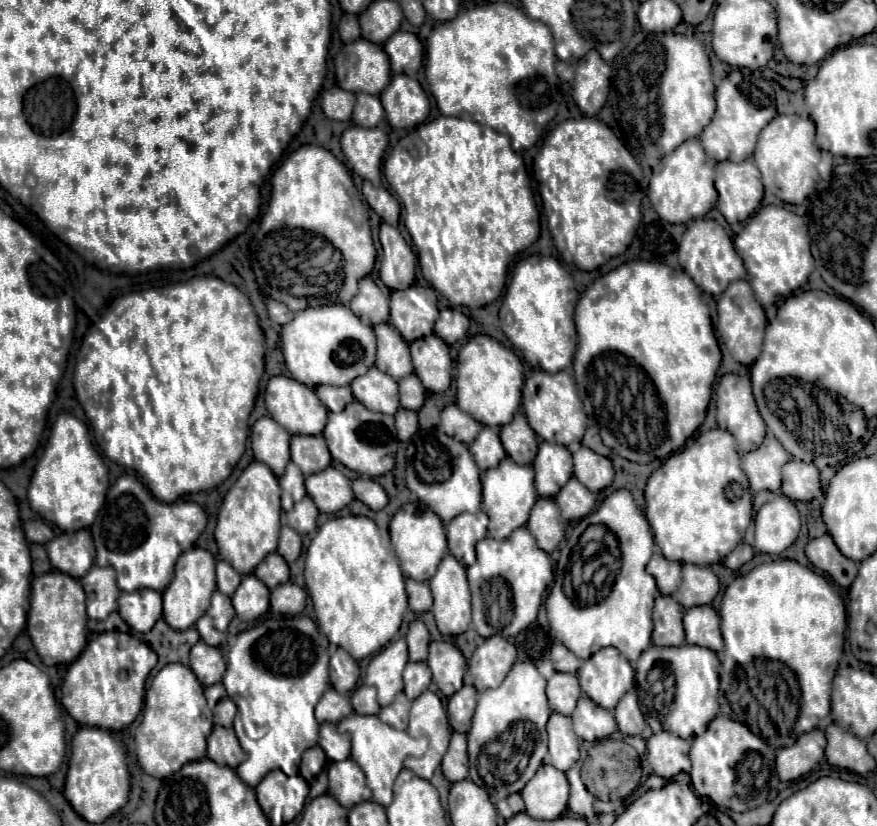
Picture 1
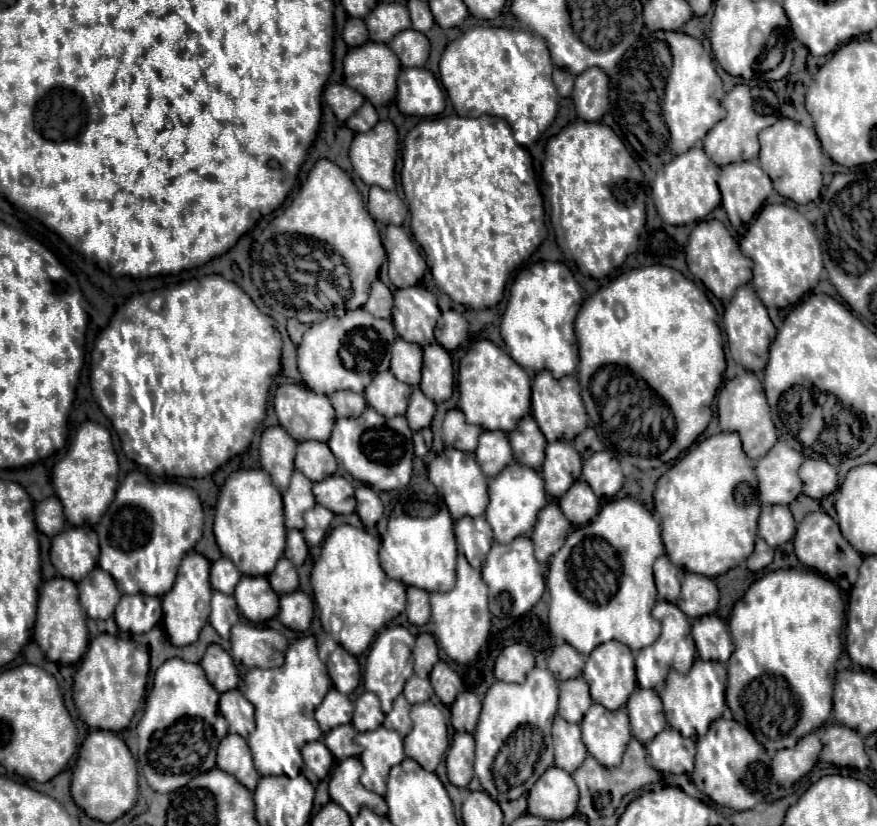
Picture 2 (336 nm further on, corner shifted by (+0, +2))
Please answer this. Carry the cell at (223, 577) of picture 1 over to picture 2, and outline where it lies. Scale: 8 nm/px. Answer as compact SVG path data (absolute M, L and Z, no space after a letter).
M221 558L221 560L211 564L211 586L213 586L213 590L219 590L223 594L233 594L239 578L241 578L241 574L233 566L233 562L229 562L229 558Z

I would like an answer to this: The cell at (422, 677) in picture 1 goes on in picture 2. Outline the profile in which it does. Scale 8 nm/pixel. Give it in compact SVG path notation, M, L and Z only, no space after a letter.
M411 676L409 682L405 684L405 690L403 690L403 696L409 700L409 704L417 704L417 702L427 702L433 694L433 686L429 680L423 680L423 678L417 678L417 676Z

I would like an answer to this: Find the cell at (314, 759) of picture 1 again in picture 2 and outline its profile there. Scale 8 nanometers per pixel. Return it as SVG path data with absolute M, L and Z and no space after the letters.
M315 740L303 746L301 750L305 766L317 774L319 780L325 780L329 776L329 770L333 766L333 754L329 752L329 748L323 744L323 740Z

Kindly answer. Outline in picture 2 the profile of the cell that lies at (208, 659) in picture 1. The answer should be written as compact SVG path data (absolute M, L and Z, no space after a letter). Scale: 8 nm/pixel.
M211 644L207 648L203 660L201 660L201 666L203 666L211 686L219 694L237 688L237 684L239 684L239 672L237 672L235 662L229 656L229 652L225 652L221 646Z

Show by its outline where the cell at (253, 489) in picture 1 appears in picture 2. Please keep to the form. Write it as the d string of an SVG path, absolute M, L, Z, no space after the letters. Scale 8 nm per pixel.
M237 470L219 492L213 532L223 556L227 556L245 576L267 576L283 556L285 524L283 500L265 470Z

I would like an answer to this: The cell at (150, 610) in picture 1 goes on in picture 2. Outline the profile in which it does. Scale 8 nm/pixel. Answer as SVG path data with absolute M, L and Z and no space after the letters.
M125 594L115 610L115 622L121 632L145 634L159 620L161 620L161 600L147 594L135 596Z

